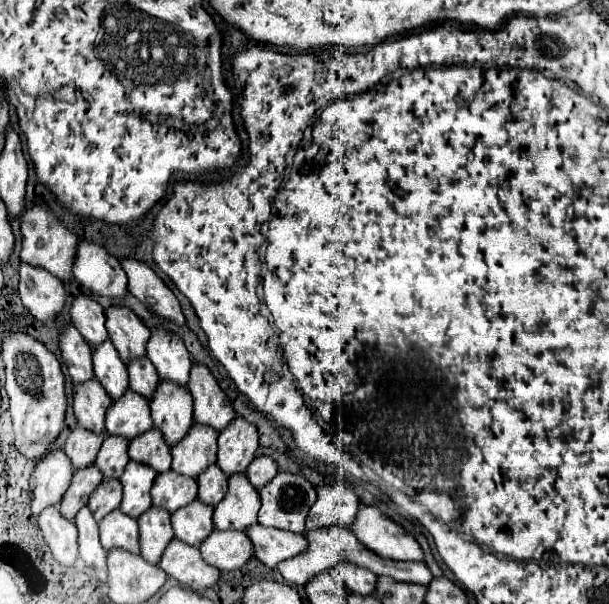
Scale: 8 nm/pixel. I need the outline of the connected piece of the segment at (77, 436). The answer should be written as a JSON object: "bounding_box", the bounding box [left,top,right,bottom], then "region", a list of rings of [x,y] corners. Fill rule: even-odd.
{"bounding_box":[64,427,104,471],"region":[[[76,427],[68,435],[64,453],[70,457],[74,471],[84,469],[84,467],[88,467],[88,465],[94,463],[98,451],[102,447],[102,441],[104,441],[104,437],[98,437],[98,435],[90,433],[90,431],[82,429],[82,427]]]}

